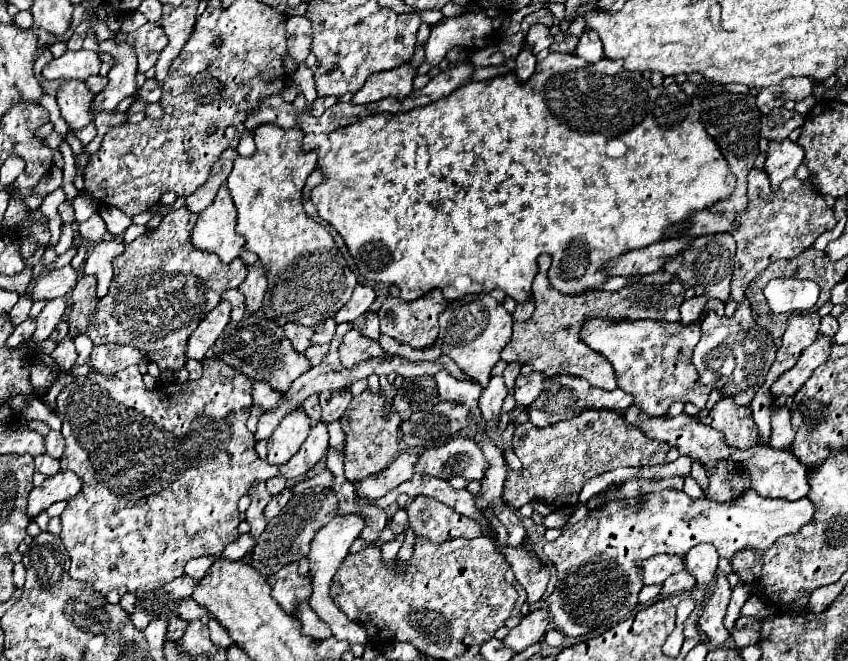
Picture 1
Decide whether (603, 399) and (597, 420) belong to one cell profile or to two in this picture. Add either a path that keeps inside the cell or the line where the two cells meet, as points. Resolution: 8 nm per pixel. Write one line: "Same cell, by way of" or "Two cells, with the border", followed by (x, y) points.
Two cells, with the border (530, 421), (537, 427), (546, 427), (555, 425), (559, 421), (573, 419), (573, 417), (577, 417), (579, 413), (586, 410), (606, 409), (618, 411)

